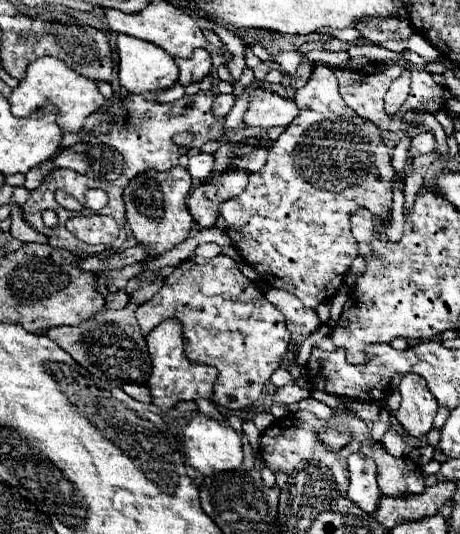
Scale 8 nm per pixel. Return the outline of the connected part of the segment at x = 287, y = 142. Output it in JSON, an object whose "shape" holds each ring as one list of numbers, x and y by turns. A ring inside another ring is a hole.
{"shape":[[317,65,309,83,295,93,293,101,301,111,299,117,269,147,267,163,261,171,249,175,245,191,223,203,221,217,227,221,227,235,249,267,261,271,259,275,271,287,285,289,297,295,305,307,315,309,319,303,335,297,343,285,345,271,357,257,357,241,351,235,349,217,359,207,365,207,381,219,383,227,389,225,395,173,379,129,367,119,357,117,357,113,345,105,329,67]]}

